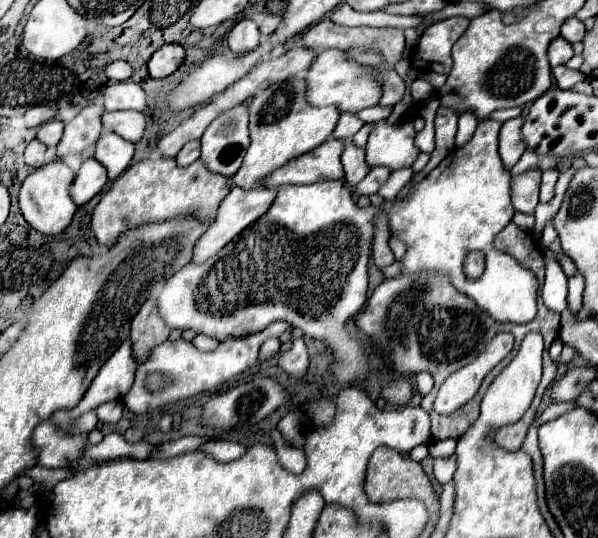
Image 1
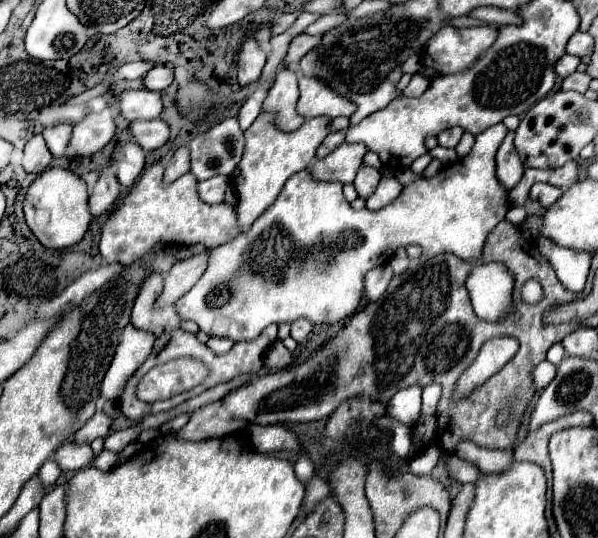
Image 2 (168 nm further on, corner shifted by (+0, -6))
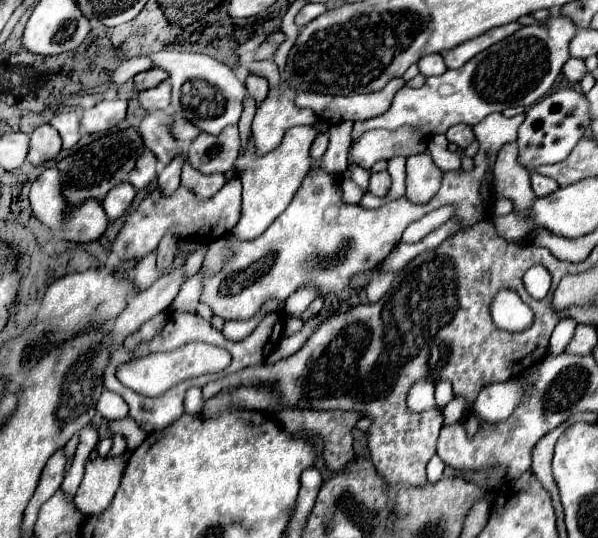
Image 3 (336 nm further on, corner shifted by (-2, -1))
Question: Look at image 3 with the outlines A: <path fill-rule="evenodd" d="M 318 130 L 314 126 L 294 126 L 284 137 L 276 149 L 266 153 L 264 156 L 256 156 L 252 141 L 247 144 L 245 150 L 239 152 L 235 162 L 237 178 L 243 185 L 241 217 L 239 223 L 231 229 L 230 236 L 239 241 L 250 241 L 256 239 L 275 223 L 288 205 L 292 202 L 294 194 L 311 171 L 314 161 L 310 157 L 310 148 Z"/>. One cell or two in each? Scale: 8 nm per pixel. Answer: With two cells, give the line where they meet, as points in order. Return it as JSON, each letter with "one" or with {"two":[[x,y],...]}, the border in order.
{"A":"one"}

